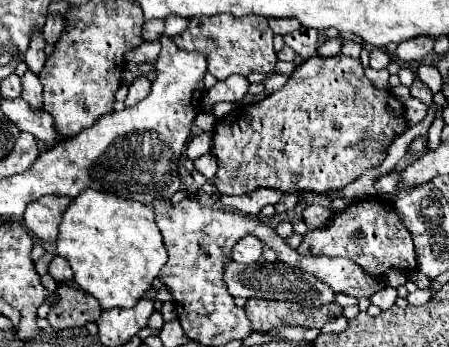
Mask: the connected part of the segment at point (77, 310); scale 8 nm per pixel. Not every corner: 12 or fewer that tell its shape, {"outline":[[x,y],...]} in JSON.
{"outline":[[66,284],[56,288],[48,324],[76,328],[96,322],[102,308],[94,296]]}

